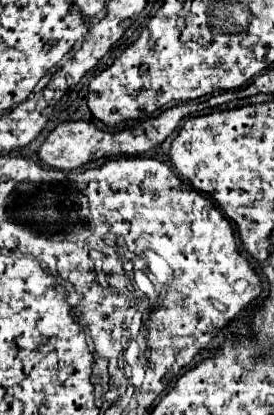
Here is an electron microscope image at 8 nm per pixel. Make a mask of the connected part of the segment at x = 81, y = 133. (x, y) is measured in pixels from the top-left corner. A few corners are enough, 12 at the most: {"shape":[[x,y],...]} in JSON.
{"shape":[[221,91],[119,133],[87,121],[61,123],[39,157],[77,169],[101,157],[139,157],[161,145],[181,119],[237,99]]}

